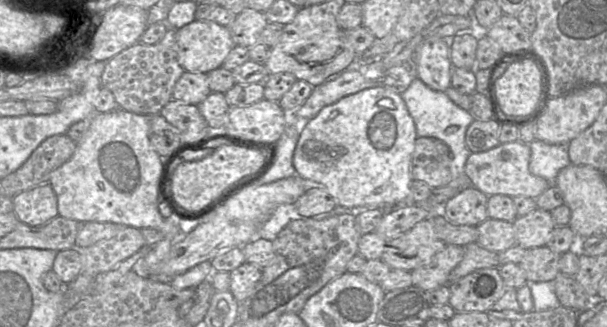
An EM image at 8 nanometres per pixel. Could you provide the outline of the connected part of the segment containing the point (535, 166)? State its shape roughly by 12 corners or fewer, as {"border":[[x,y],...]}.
{"border":[[535,139],[529,171],[556,186],[571,164],[568,144]]}

